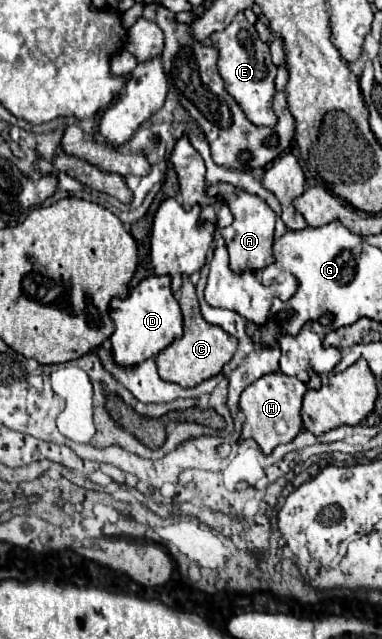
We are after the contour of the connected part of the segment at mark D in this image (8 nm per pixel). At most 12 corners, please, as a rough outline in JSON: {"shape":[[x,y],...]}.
{"shape":[[170,276],[112,300],[112,360],[138,366],[182,334]]}

